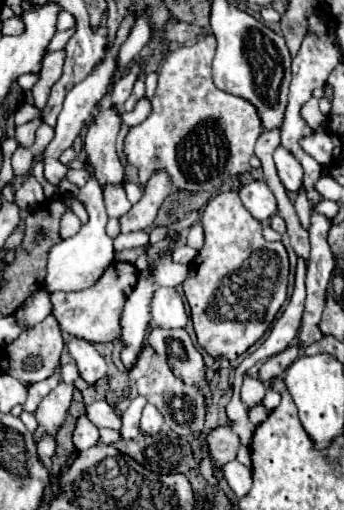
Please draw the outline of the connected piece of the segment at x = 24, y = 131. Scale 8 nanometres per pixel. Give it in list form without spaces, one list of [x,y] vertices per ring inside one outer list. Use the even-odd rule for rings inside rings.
[[[34,118],[34,120],[18,126],[16,128],[16,142],[18,142],[18,146],[24,146],[24,148],[32,146],[34,144],[34,132],[36,132],[36,128],[40,124],[42,124],[42,120],[40,118]]]

